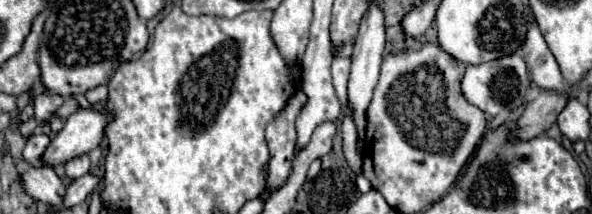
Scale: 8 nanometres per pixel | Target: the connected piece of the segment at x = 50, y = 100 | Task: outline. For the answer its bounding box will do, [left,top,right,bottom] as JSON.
[34,93,64,123]

